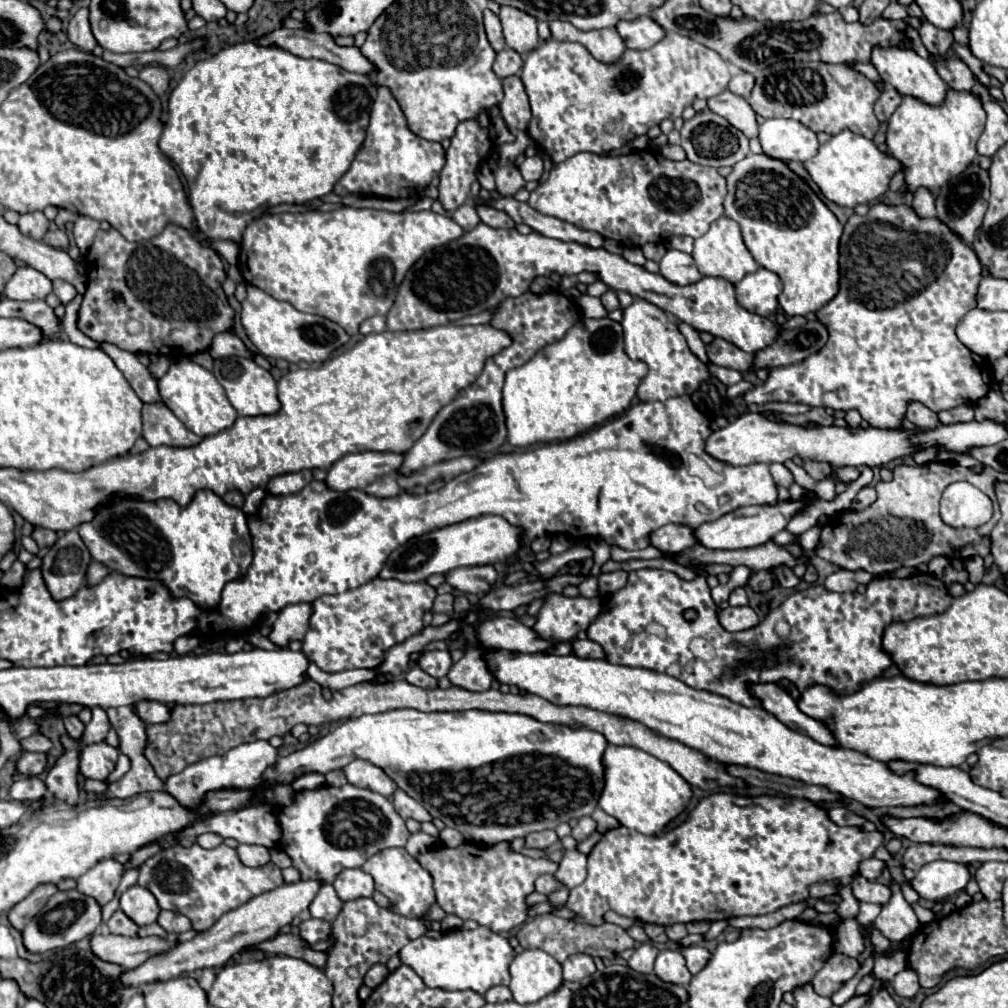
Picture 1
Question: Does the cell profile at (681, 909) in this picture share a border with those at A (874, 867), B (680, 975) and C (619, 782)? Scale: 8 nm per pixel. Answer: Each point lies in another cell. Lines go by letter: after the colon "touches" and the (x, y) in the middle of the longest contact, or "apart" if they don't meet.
A: touches (862, 862)
B: apart
C: touches (639, 831)

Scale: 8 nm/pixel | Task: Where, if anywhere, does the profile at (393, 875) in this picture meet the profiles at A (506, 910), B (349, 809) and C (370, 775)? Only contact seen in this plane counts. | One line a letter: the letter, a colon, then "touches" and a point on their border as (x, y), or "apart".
A: touches (430, 875)
B: touches (380, 851)
C: apart

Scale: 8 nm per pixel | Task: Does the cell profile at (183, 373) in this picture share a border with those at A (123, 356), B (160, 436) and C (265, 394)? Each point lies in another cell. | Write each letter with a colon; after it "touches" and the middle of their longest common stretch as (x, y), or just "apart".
A: touches (158, 390)
B: touches (180, 419)
C: touches (225, 393)

